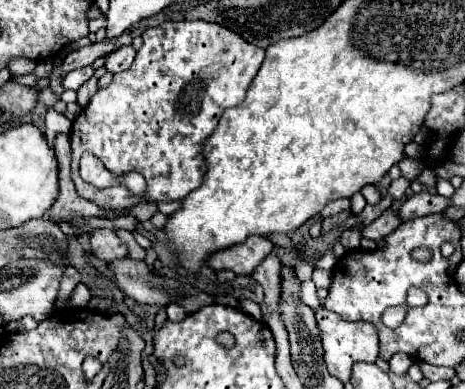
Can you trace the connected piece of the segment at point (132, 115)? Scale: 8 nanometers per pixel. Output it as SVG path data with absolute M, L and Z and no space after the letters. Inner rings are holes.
M183 20L183 22L163 22L163 26L149 28L143 32L143 46L135 56L133 66L127 72L115 74L107 88L101 88L91 98L89 106L81 110L71 128L71 148L73 148L73 182L79 196L91 200L101 210L131 210L139 202L171 202L183 200L191 190L195 190L207 172L207 162L203 156L203 144L213 134L225 108L243 102L249 84L253 82L259 66L265 58L265 50L251 46L233 30L225 26L203 22L203 20ZM83 152L95 154L109 172L123 176L127 172L143 174L147 190L143 196L135 196L127 186L117 184L109 188L95 188L81 180L79 158Z

